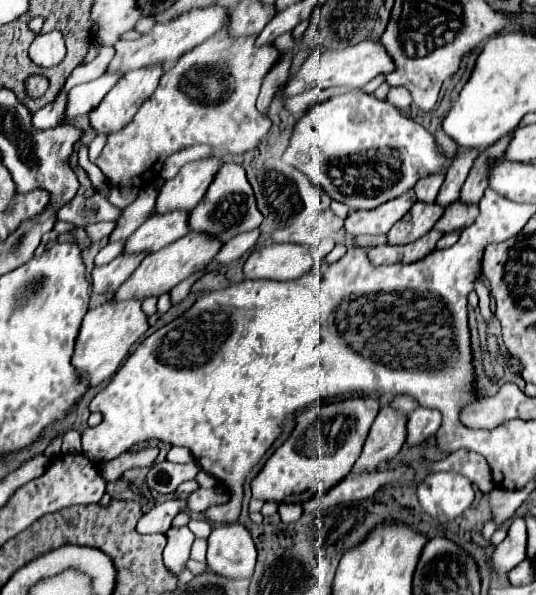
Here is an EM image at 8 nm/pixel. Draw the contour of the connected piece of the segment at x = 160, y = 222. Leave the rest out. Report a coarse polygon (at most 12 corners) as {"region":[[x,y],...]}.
{"region":[[189,212],[153,214],[123,254],[151,254],[189,232]]}

